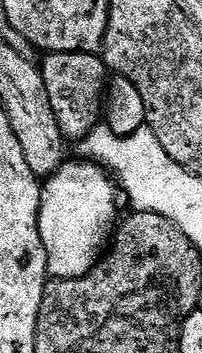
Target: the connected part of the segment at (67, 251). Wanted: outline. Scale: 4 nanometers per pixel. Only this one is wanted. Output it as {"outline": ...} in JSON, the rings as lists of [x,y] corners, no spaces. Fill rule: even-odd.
{"outline":[[[94,161],[78,162],[64,162],[41,187],[39,232],[47,254],[47,274],[51,279],[76,279],[88,275],[103,258],[117,227],[116,180]]]}

